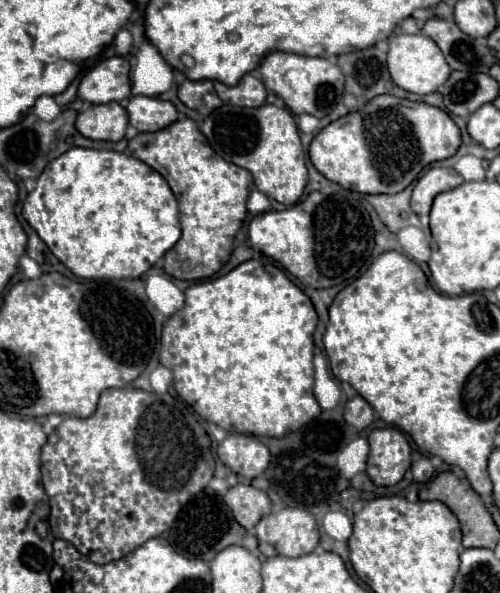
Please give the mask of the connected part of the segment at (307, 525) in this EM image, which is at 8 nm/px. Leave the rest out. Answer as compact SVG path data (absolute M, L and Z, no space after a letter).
M283 508L261 518L255 526L261 542L277 548L279 554L297 558L309 554L319 544L319 530L315 518L301 508Z

